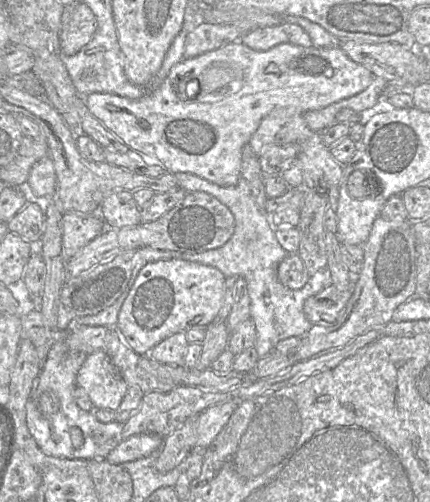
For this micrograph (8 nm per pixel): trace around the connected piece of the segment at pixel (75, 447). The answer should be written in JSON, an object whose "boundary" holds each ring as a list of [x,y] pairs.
{"boundary":[[[66,335],[51,346],[38,375],[33,397],[26,404],[27,427],[46,455],[70,460],[105,459],[123,441],[123,424],[115,420],[101,423],[93,412],[81,409],[75,402],[76,376],[87,354],[70,351]]]}

